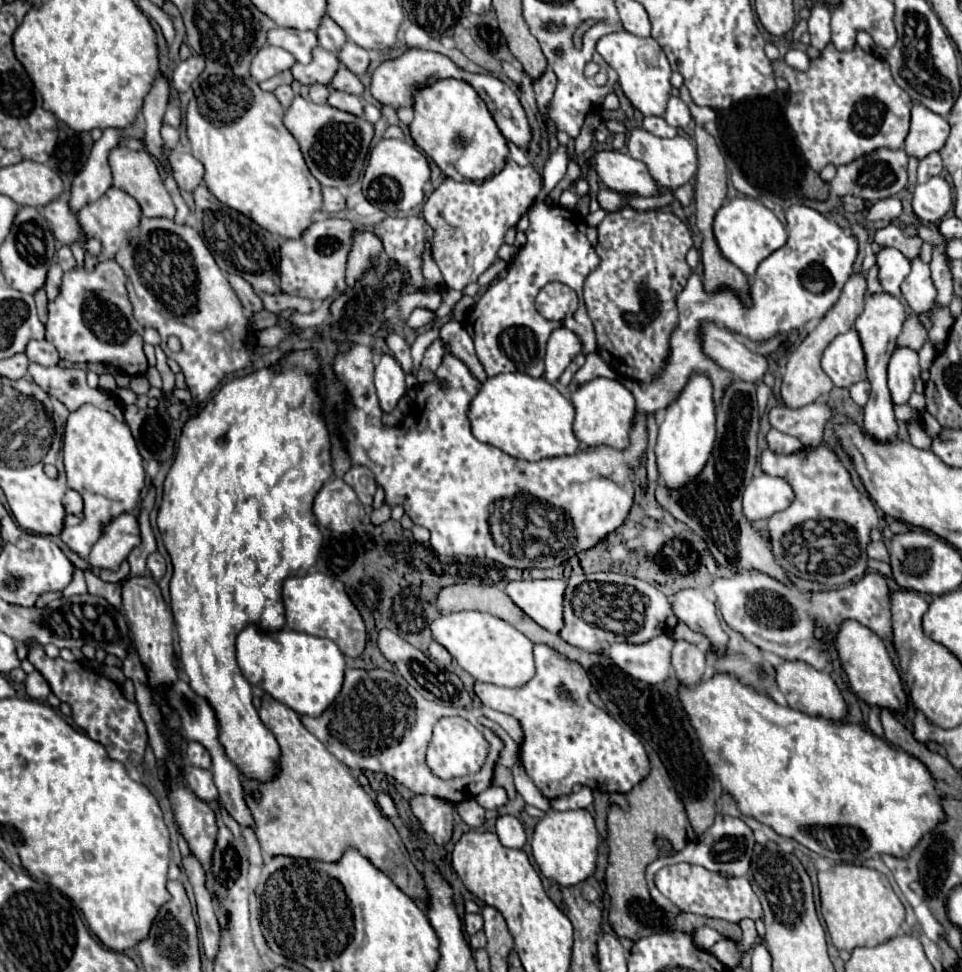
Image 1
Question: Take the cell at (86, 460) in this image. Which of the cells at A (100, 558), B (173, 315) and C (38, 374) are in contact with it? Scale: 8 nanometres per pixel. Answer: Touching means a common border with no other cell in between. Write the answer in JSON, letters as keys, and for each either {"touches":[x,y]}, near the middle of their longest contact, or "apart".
{"A":{"touches":[103,529]},"B":"apart","C":{"touches":[98,408]}}

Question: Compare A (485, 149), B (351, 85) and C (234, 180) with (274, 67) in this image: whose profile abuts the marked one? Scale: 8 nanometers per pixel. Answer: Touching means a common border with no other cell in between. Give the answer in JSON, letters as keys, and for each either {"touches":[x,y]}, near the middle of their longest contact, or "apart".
{"A":"apart","B":"apart","C":{"touches":[255,81]}}

